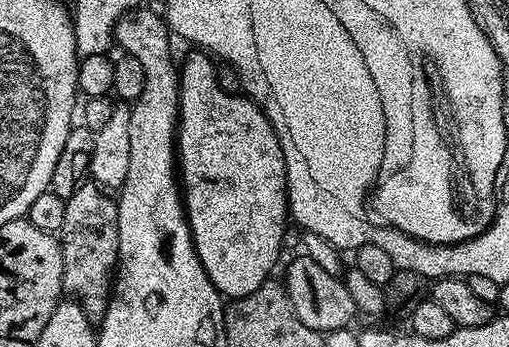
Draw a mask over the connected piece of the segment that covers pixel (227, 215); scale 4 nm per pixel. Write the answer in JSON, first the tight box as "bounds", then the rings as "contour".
{"bounds":[177,51,290,299],"contour":[[[192,51],[187,54],[179,65],[179,104],[177,106],[177,164],[179,166],[179,184],[183,190],[185,216],[189,218],[189,230],[193,236],[193,246],[197,257],[203,263],[203,271],[211,279],[211,283],[221,292],[222,298],[236,299],[251,295],[265,281],[270,280],[273,268],[277,265],[277,252],[281,249],[281,240],[285,237],[285,221],[290,220],[289,200],[285,190],[285,160],[283,147],[278,133],[269,121],[269,114],[253,101],[248,101],[240,92],[228,93],[223,91],[216,82],[216,75],[211,68],[210,54],[204,51]]]}

